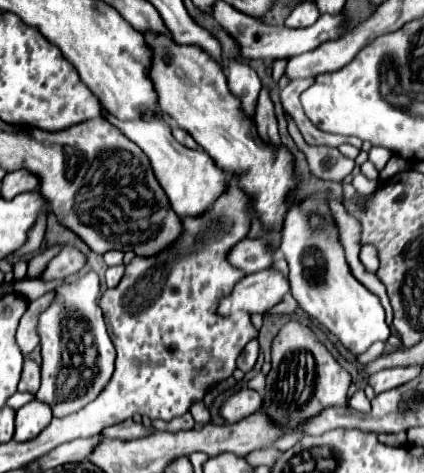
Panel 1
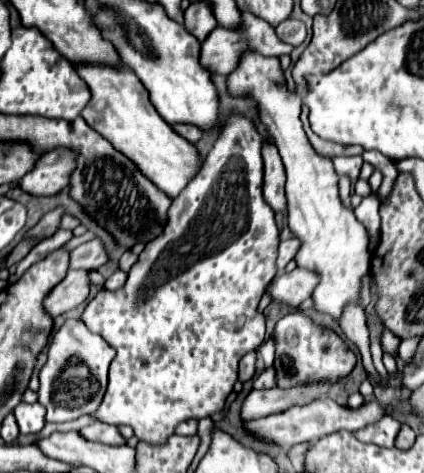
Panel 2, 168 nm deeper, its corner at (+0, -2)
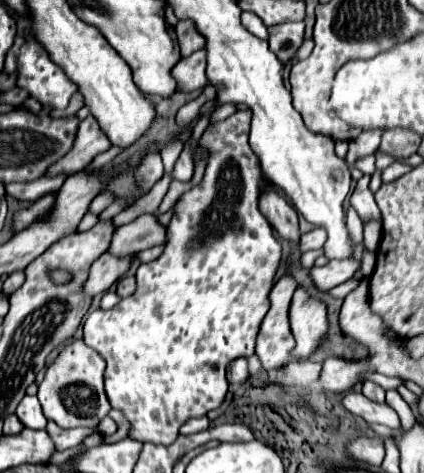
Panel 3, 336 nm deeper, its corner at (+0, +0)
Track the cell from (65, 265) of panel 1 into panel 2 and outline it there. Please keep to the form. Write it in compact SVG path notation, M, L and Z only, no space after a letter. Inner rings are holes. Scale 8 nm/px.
M99 239L83 243L71 253L71 269L99 269L109 263L109 253Z

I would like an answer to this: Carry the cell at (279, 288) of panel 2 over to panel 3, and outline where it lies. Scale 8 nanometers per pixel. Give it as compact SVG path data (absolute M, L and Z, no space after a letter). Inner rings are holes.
M353 257L349 261L331 261L325 267L311 267L309 277L319 291L327 291L331 287L345 283L357 271L357 267L359 265Z

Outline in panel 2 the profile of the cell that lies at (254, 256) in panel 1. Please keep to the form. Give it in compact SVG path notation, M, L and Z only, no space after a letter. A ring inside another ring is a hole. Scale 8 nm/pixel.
M287 239L287 241L281 241L279 243L279 255L277 255L277 269L279 269L279 273L285 271L287 263L297 253L297 247L301 247L301 241L299 239Z

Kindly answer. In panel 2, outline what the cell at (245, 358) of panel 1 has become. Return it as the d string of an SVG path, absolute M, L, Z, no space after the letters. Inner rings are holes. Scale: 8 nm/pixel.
M247 353L239 363L239 381L245 383L255 375L255 353Z

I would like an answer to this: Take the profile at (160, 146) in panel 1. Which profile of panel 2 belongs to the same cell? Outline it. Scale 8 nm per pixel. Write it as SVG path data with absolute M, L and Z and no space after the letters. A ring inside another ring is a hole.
M73 63L73 69L79 71L81 79L91 91L91 99L85 111L81 111L81 117L89 123L89 127L113 143L113 147L117 147L117 151L121 151L127 159L133 159L139 171L163 193L177 197L181 189L197 175L199 155L197 149L175 133L171 125L165 123L165 119L157 113L137 75L133 75L129 67L113 71L111 67L77 67L77 63Z

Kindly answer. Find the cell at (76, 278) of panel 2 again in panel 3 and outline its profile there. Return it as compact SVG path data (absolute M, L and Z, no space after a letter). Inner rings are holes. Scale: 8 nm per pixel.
M103 253L91 263L89 275L81 285L81 293L89 297L105 293L117 279L121 279L121 275L125 275L131 259L133 257L125 257L125 261L121 261L119 257L109 257L109 253Z

